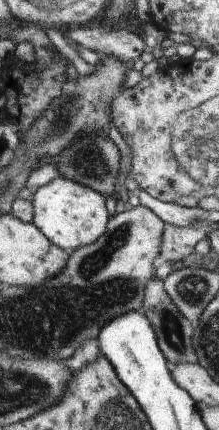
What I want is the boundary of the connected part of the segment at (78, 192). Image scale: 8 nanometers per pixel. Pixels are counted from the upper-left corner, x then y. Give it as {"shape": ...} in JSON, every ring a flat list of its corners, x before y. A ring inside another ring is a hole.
{"shape":[[56,177,47,184,32,190,32,220,49,242,66,252,95,242,105,232,109,214,103,194,77,184,69,178]]}

